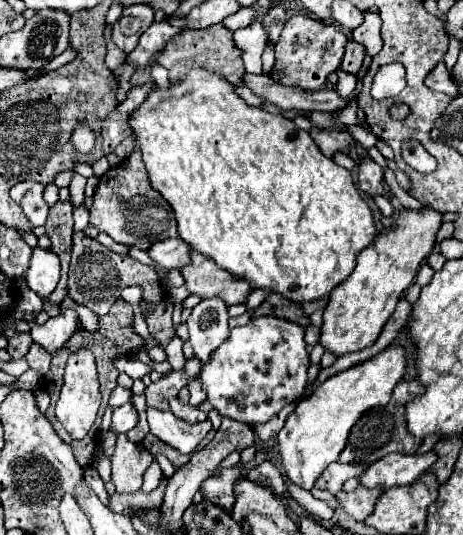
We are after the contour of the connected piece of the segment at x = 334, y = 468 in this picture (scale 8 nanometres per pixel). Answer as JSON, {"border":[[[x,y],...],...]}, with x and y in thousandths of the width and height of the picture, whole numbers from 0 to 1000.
{"border":[[[715,865],[689,892],[689,899],[680,903],[685,914],[702,914],[711,921],[728,921],[741,903],[754,895],[754,892],[775,892],[775,884],[784,880],[788,873],[784,869],[737,869],[737,865]]]}

